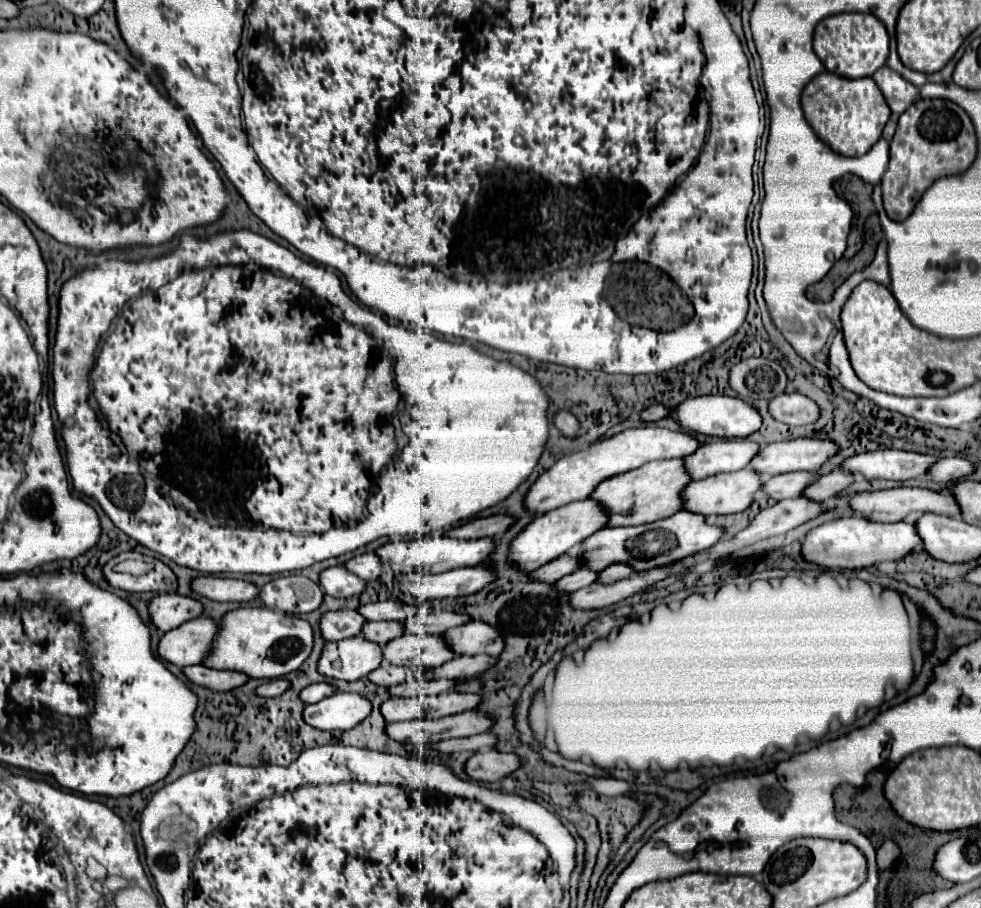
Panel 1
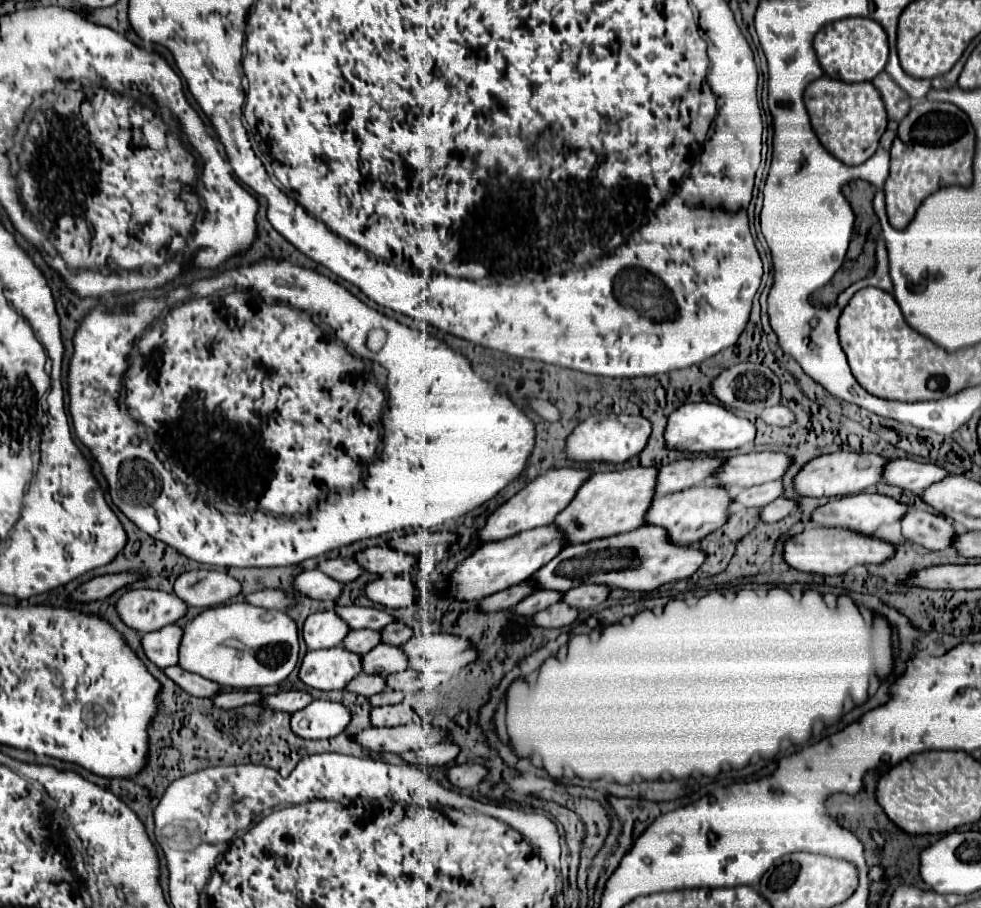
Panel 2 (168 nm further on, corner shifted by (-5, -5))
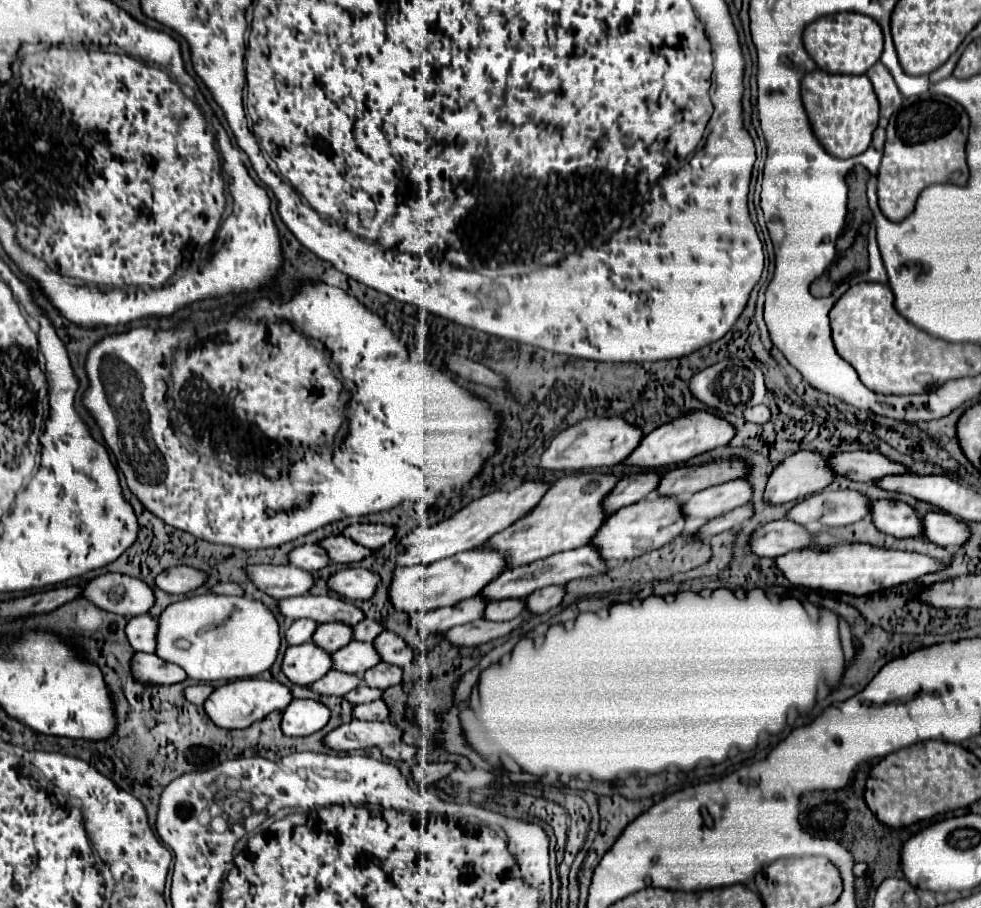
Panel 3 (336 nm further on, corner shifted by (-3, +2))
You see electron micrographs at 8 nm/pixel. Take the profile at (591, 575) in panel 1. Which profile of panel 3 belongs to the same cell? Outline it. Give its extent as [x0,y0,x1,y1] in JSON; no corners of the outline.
[485,598,525,622]

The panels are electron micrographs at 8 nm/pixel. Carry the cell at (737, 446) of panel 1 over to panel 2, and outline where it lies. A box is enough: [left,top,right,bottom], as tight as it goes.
[657,457,721,497]

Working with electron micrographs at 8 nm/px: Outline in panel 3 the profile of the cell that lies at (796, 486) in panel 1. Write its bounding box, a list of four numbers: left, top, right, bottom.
[683,480,753,518]

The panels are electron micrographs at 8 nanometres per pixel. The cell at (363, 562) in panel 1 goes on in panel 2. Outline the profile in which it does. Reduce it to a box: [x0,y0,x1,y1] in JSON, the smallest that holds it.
[317,559,363,583]

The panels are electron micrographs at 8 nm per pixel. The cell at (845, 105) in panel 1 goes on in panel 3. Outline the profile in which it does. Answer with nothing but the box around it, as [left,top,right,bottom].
[801,70,879,158]

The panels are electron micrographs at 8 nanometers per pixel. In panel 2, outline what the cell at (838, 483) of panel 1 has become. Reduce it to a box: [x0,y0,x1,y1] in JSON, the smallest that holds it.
[759,497,797,523]

